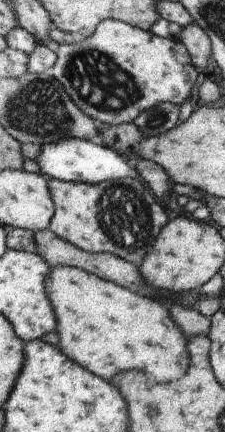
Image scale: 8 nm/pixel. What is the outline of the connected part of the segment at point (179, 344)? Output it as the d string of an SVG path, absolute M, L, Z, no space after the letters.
M60 266L47 279L47 291L58 315L61 349L89 371L111 379L121 371L141 369L153 375L157 383L181 379L189 365L187 339L171 319L169 307L149 297L131 293L131 289L105 280L87 269Z

